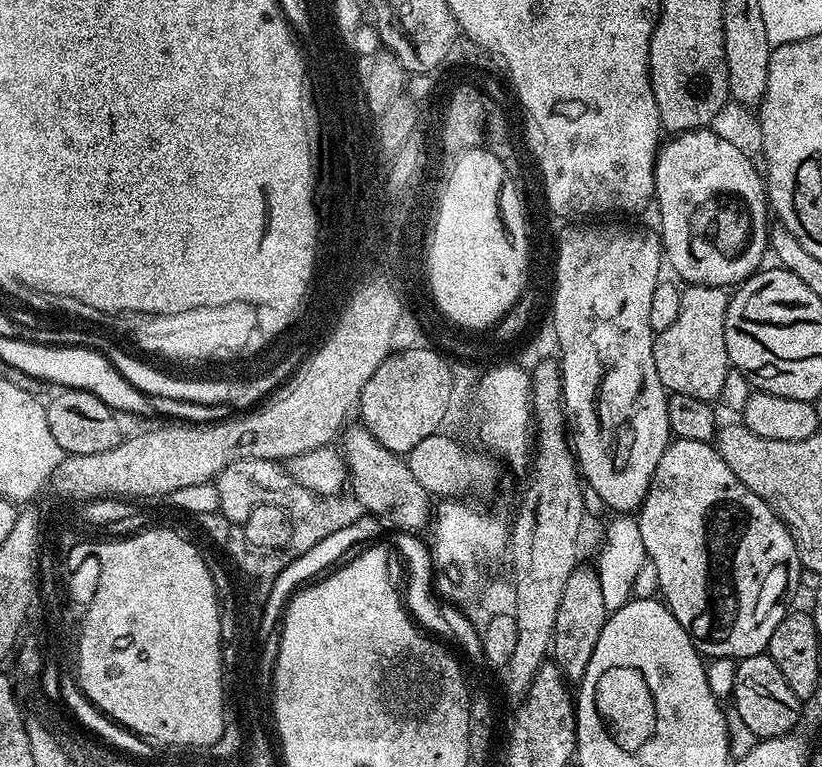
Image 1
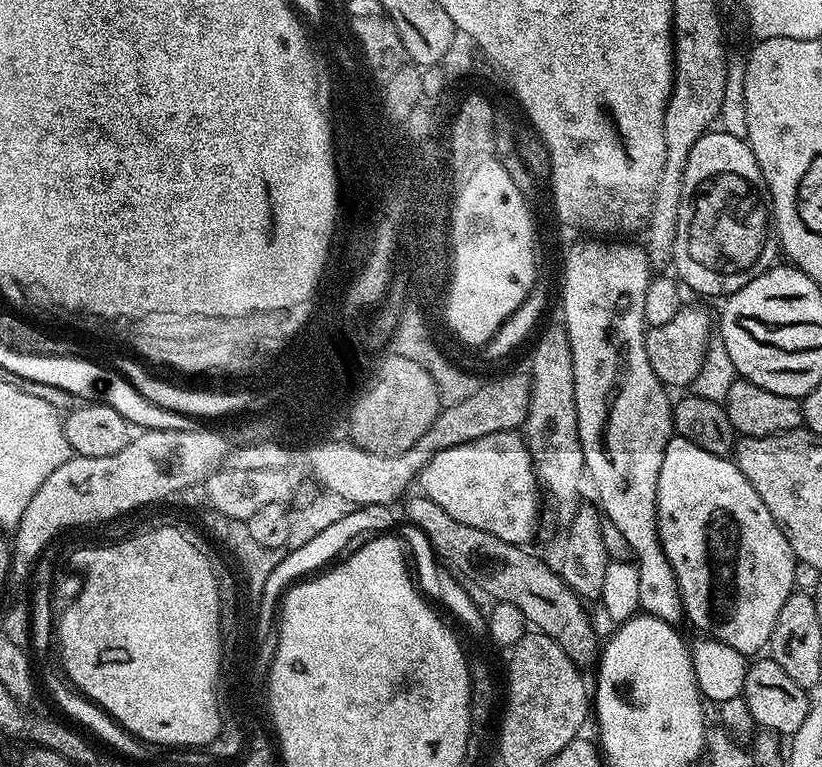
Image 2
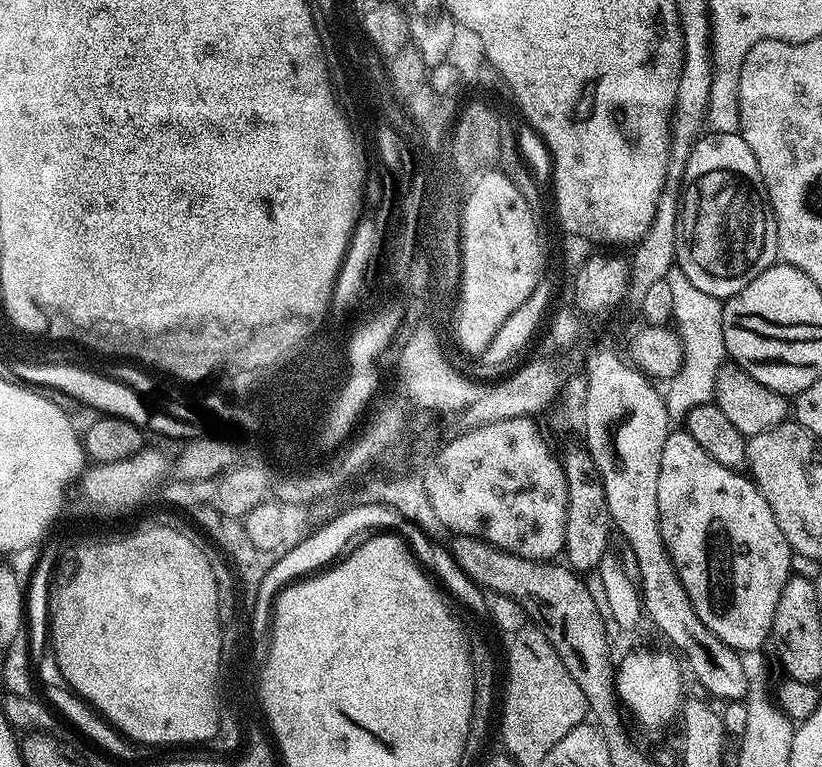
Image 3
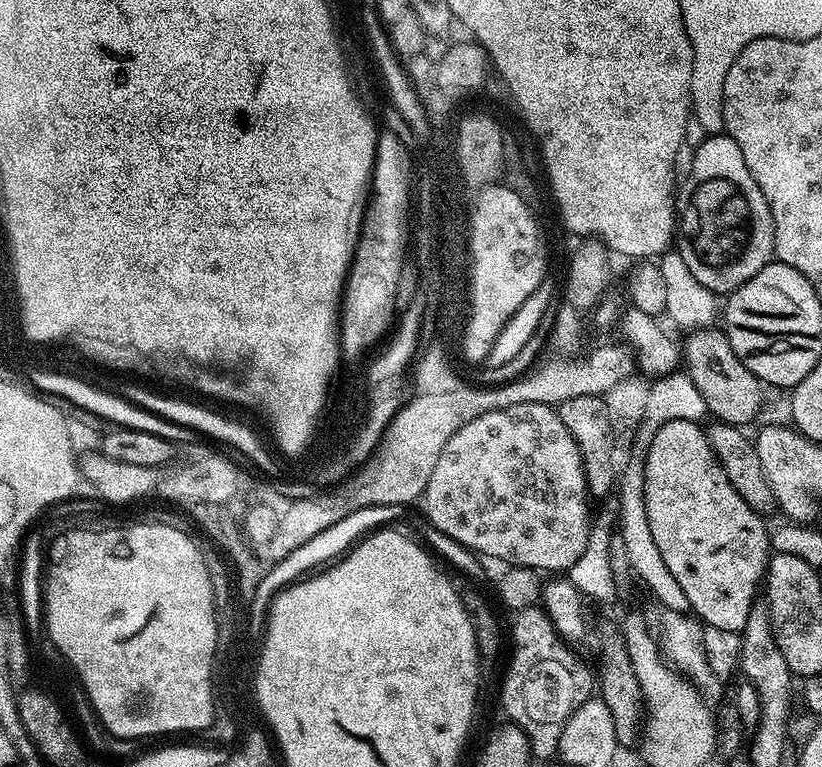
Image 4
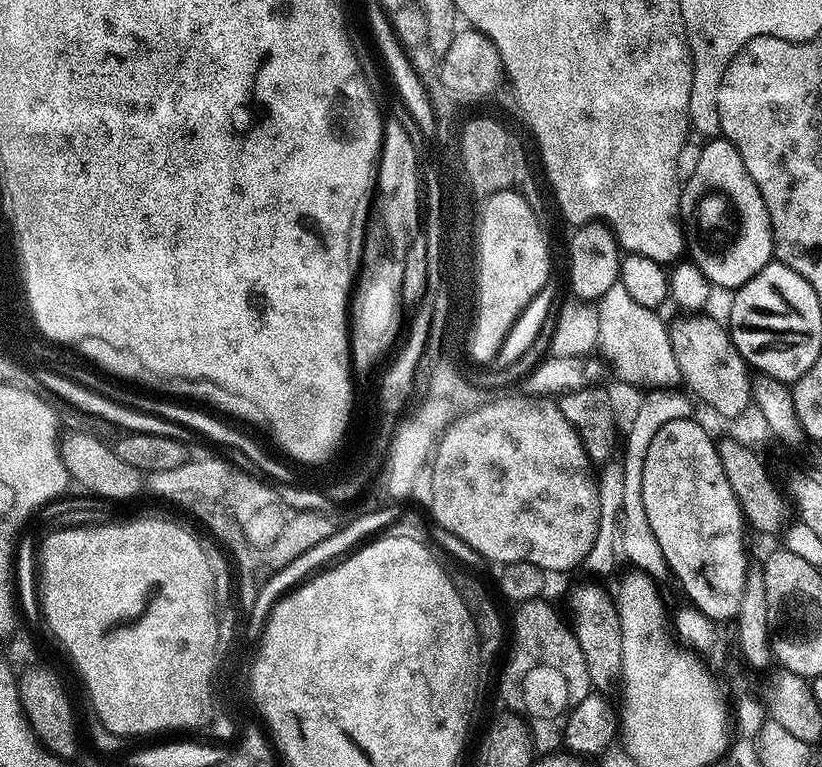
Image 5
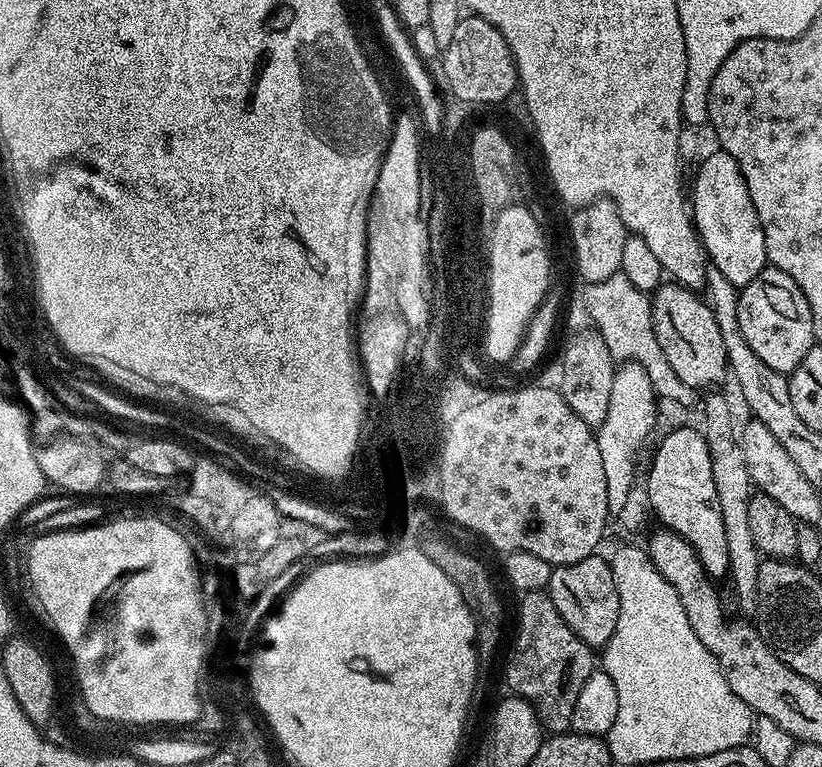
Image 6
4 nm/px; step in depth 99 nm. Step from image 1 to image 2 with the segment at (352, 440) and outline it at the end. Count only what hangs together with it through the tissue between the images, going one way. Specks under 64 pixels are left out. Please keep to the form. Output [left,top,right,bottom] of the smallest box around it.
[408,494,598,665]

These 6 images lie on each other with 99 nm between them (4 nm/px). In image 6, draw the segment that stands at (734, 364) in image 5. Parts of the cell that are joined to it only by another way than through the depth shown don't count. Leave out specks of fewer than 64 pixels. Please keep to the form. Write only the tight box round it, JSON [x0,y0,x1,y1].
[650,283,729,390]

